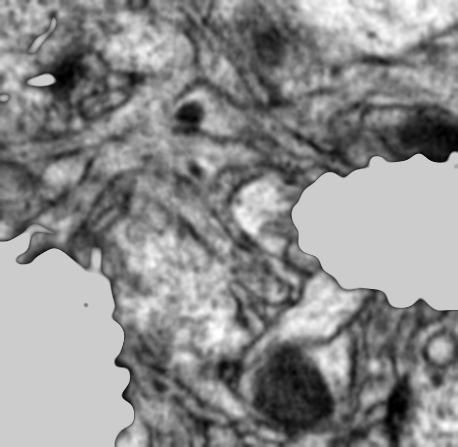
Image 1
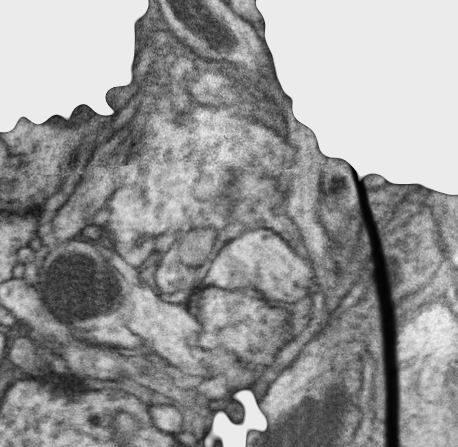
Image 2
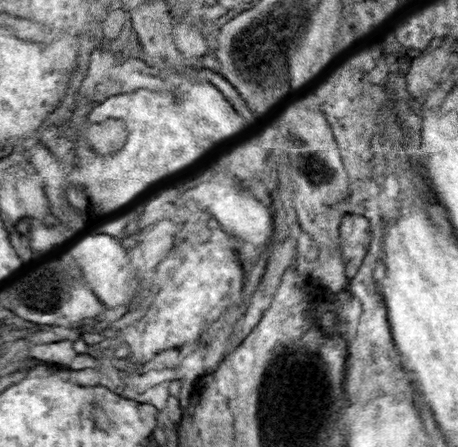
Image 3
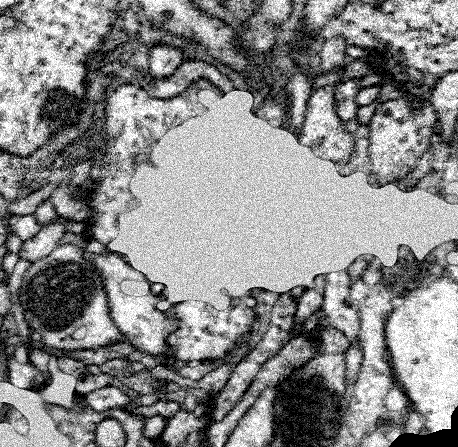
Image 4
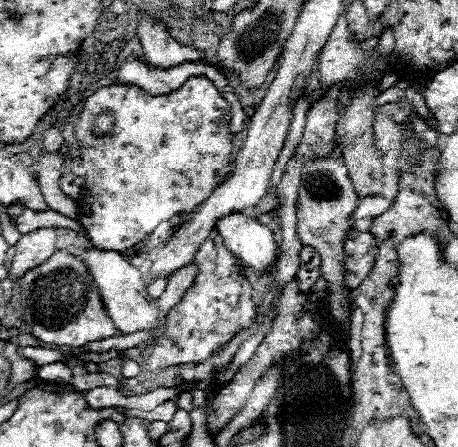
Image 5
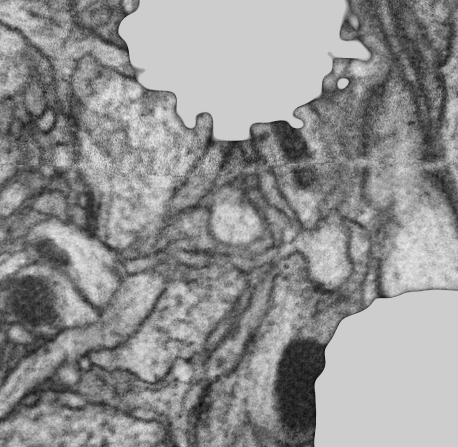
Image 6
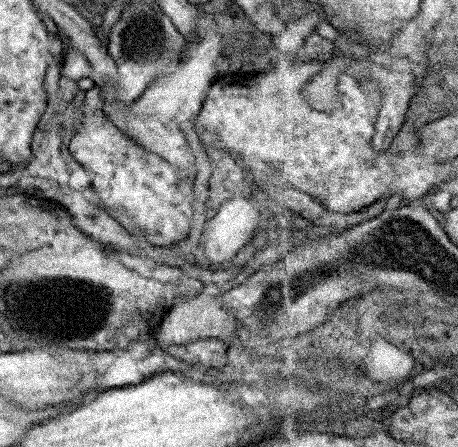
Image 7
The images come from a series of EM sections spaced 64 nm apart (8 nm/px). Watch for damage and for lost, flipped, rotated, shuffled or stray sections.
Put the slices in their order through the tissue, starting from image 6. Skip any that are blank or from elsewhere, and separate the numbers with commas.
6, 7, 3, 5, 4, 1, 2

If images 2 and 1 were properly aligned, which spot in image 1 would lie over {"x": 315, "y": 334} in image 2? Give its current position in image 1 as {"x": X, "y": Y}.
{"x": 345, "y": 162}

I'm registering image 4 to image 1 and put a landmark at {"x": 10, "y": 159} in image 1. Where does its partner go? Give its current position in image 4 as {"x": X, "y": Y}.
{"x": 297, "y": 3}

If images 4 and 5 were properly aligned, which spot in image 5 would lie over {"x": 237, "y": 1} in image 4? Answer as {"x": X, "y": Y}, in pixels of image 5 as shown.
{"x": 239, "y": 6}

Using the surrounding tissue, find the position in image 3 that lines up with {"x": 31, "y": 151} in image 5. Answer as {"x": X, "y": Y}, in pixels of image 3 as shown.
{"x": 35, "y": 160}

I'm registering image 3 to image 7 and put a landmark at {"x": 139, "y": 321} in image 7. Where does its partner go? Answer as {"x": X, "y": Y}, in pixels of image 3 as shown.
{"x": 317, "y": 311}

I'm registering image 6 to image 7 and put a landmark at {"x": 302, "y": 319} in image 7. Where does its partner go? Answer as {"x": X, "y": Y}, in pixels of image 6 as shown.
{"x": 328, "y": 148}

